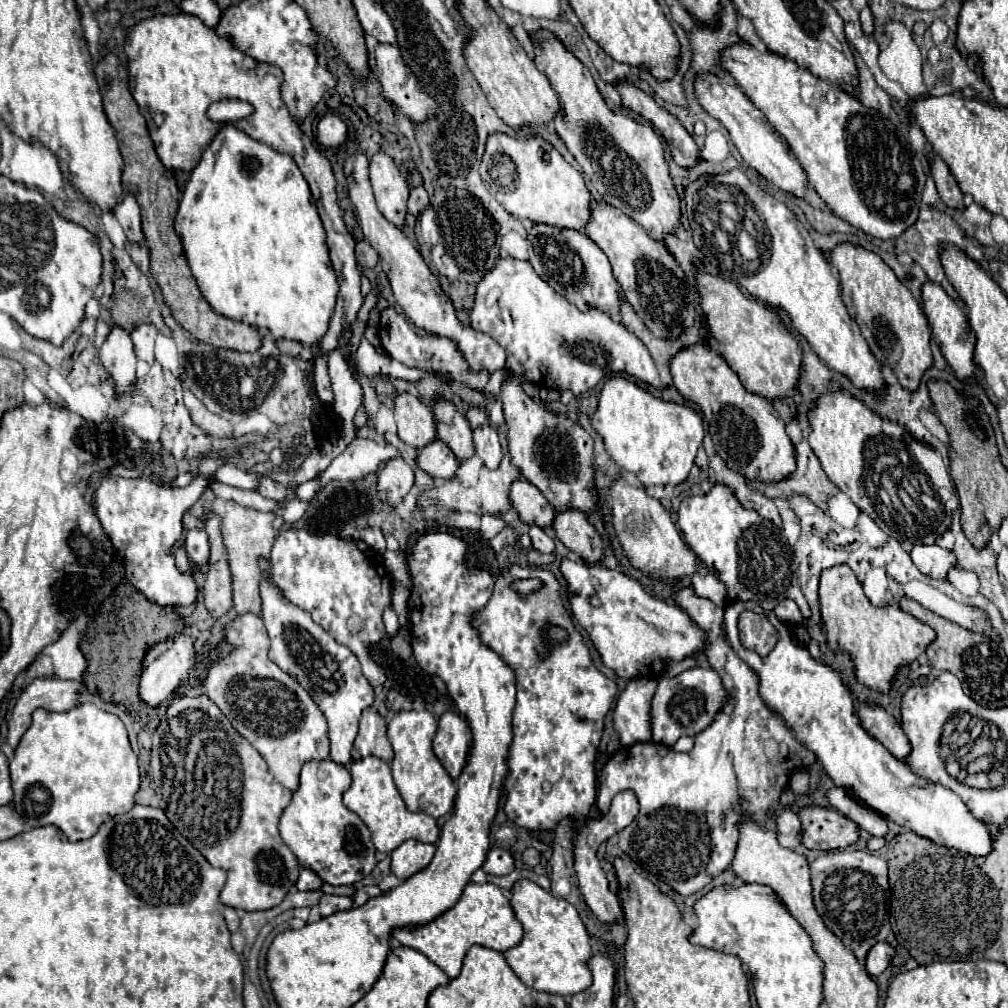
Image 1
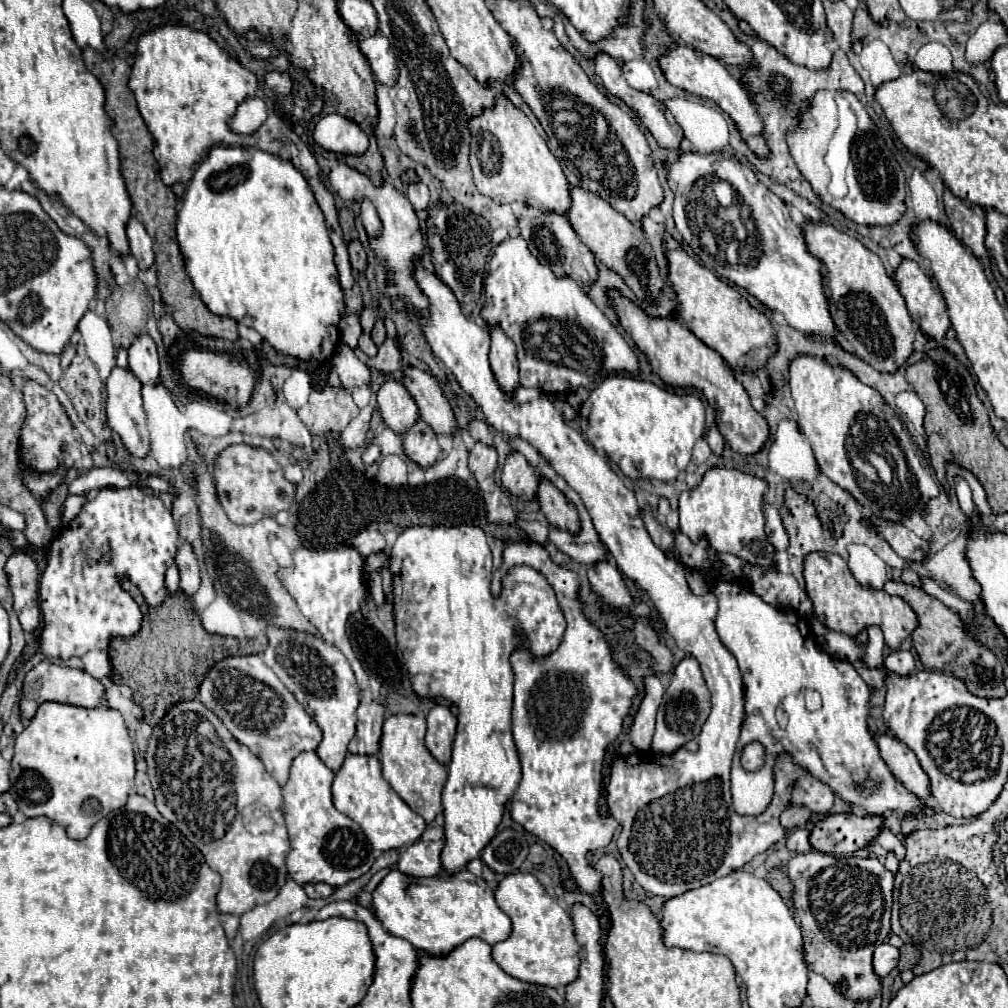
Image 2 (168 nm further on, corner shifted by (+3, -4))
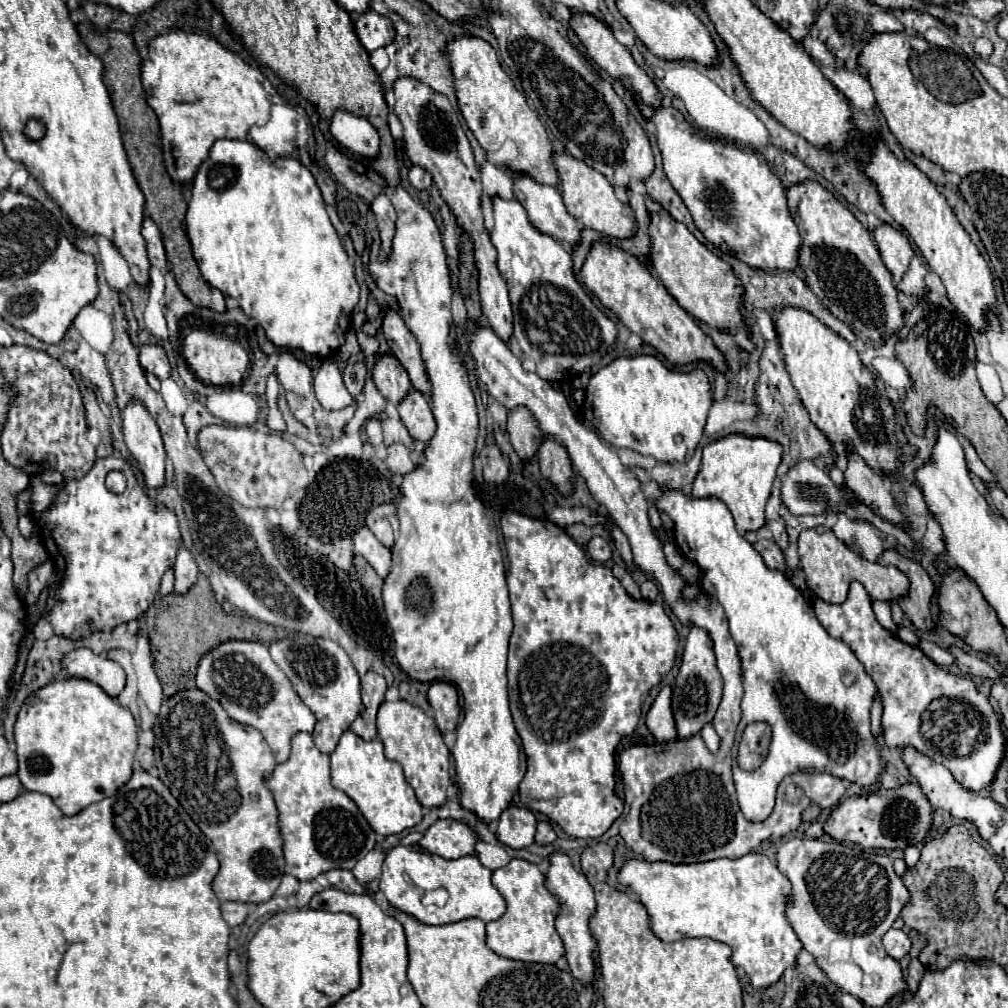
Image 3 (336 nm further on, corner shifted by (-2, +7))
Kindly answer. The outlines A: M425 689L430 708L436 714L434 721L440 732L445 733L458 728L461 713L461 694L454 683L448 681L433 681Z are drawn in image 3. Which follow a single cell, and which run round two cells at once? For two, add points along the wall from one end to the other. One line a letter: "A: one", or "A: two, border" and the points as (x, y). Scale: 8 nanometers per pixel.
A: one

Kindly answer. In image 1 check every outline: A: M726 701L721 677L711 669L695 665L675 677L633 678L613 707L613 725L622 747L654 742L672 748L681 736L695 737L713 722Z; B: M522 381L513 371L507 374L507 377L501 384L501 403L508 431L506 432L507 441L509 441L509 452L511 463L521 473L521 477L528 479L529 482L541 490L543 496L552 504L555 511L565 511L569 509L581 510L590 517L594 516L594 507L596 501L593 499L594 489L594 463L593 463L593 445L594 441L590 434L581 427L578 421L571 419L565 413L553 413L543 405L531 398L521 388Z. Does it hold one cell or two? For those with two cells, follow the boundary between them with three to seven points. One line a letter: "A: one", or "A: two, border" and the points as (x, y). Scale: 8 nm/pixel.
A: two, border (658, 679), (651, 700), (650, 710), (651, 737), (653, 741)
B: one

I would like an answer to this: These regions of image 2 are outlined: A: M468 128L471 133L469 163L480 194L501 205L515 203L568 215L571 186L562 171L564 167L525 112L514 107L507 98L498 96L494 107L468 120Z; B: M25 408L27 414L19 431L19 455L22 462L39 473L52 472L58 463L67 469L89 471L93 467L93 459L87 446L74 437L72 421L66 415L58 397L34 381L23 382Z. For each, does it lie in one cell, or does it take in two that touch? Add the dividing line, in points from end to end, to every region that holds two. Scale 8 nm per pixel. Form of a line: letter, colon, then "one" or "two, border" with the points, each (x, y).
A: one
B: one

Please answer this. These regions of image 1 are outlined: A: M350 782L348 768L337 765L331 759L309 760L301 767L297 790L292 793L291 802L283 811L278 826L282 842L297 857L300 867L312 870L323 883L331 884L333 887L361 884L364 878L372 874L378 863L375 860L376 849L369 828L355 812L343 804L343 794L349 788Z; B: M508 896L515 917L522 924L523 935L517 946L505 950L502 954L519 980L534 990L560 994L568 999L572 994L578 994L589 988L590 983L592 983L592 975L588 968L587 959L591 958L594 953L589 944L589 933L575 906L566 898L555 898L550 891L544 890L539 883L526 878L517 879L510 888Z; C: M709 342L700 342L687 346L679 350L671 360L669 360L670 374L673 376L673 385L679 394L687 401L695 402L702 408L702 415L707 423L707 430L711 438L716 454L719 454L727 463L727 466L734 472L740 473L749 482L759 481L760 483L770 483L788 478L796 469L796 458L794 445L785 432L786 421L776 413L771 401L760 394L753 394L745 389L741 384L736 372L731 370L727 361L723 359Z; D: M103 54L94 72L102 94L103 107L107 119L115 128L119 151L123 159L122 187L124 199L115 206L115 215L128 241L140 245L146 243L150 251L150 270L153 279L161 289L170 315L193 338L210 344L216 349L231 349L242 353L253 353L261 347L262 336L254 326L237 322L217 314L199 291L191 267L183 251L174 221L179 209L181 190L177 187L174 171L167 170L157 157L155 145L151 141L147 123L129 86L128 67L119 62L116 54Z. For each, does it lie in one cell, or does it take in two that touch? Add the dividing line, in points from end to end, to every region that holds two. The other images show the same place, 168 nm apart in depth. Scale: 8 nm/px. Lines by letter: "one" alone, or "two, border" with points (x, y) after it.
A: one
B: one
C: one
D: two, border (125, 192), (130, 193), (135, 198), (139, 207), (141, 229), (145, 241)

